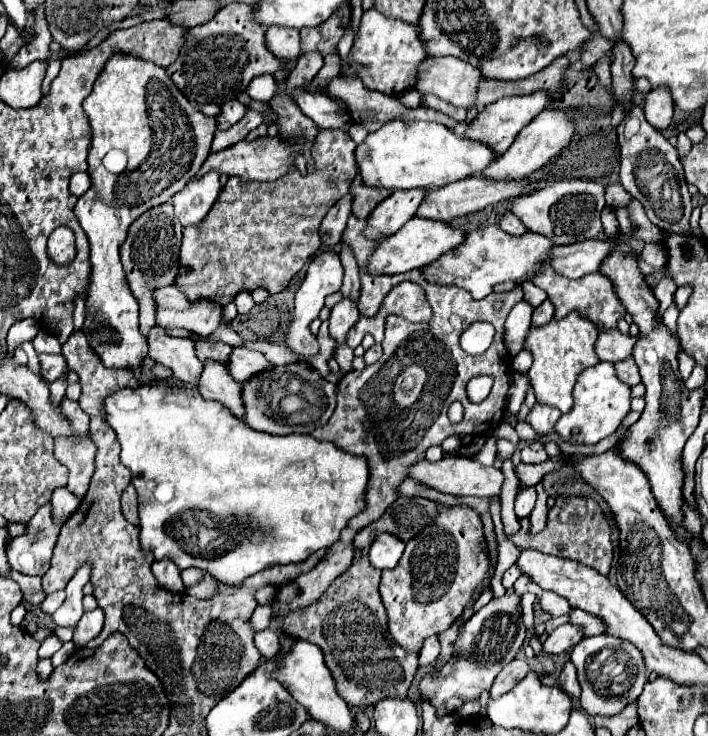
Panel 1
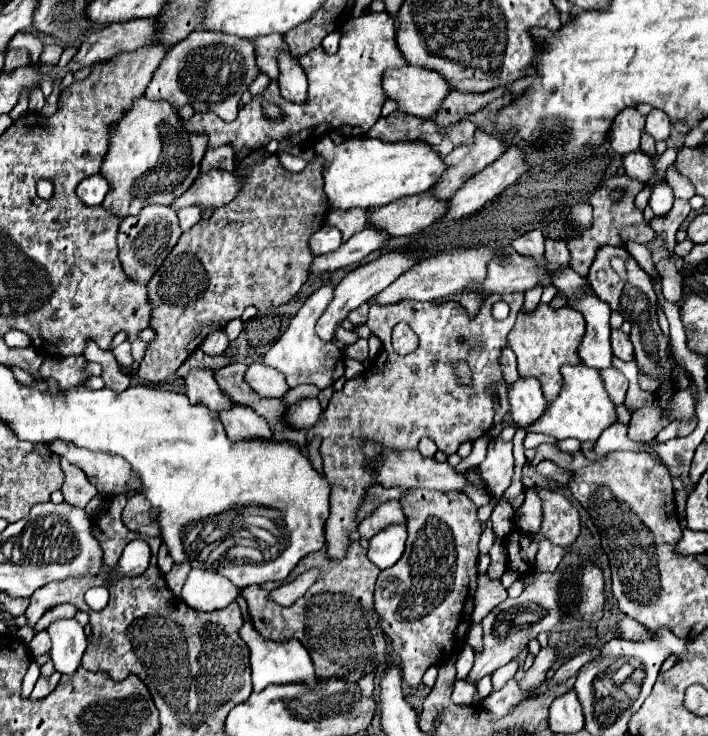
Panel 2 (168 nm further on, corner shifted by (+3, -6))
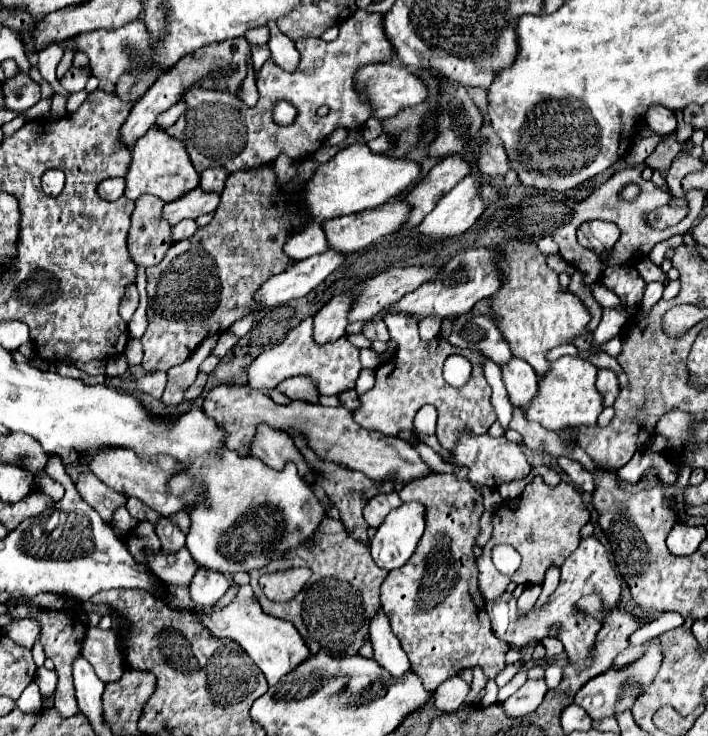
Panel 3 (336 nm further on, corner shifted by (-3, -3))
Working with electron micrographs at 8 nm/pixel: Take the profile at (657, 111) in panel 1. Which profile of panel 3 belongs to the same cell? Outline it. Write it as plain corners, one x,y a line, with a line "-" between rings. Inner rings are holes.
654,105
646,111
644,115
646,125
656,133
656,135
670,135
676,131
676,115
674,111
662,107
662,105

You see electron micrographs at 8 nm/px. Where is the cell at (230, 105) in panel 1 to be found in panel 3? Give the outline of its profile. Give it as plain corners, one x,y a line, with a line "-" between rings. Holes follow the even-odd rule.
358,9
352,17
348,17
342,25
340,25
340,35
338,39
326,43
322,39
304,39
296,43
296,49
300,51
300,67
294,73
286,73
282,71
272,59
268,59
258,75
258,91
260,91
260,99
254,107
246,107
242,105
234,95
230,93
220,93
220,91
206,91
206,89
190,89
184,93
184,101
188,103
186,113
166,131
178,139
184,141
192,163
196,167
196,171
204,171
206,167
226,167
230,173
240,171
240,169
252,169
264,163
272,163
278,153
286,153
288,157
292,157
294,161
300,159
308,159
308,155
312,155
322,143
324,139
336,129
336,127
344,127
348,131
358,131
364,127
364,123
372,117
372,105
368,105
368,101
364,101
364,97
360,97
360,93
356,93
356,71
362,69
364,65
372,65
372,63
388,63
394,57
394,47
388,39
388,35
384,33
384,17
380,13
368,13
364,9
-
278,99
286,99
290,101
296,109
298,115
294,119
294,123
290,127
280,127
272,121
272,105
-
328,105
330,113
326,117
318,117
318,107

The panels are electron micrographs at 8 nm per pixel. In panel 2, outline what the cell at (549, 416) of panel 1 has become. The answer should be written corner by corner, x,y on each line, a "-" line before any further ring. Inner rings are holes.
518,378
508,386
510,398
510,418
512,422
526,426
538,420
546,408
546,398
540,390
540,382
536,378

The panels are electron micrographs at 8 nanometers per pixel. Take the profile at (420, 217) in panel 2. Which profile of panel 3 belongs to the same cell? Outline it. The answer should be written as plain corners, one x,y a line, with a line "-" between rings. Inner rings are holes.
400,199
400,201
380,205
380,209
366,209
364,213
354,213
352,217
330,219
322,225
322,229
324,229
328,243
334,251
354,253
358,249
364,249
366,245
370,245
378,237
384,237
388,233
396,233
398,229
402,229
402,225
408,221
408,217
410,217
410,205
404,199

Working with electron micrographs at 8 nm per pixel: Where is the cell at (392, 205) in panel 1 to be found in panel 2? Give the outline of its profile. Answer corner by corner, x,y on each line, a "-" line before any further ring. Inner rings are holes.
364,228
362,232
354,234
348,242
344,242
338,250
322,256
314,256
308,276
320,276
326,272
334,272
338,268
346,268
364,260
370,252
374,252
382,240
388,240
384,232
374,232
374,228

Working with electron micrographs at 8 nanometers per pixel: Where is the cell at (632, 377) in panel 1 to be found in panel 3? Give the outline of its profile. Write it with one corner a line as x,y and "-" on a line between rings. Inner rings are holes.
600,369
598,371
598,381
596,381
598,391
604,395
604,405
610,407
614,405
616,397
620,395
620,383
618,383
618,375
610,369

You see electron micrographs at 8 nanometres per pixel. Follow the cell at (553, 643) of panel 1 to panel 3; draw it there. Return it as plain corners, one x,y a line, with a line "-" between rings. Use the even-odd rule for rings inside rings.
528,679
512,697
508,697
504,701
506,715
508,717
524,717
524,715
532,713
542,703
546,691
548,691
548,687
546,687
544,679
536,679
536,681

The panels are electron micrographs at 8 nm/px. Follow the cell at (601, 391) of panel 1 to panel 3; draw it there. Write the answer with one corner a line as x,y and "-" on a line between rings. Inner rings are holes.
564,355
552,363
550,373
540,379
540,389
538,395
534,397
530,409
526,411
528,421
540,423
544,429
546,427
592,427
596,425
596,417
604,409
604,399
600,397
600,391
596,389
596,373
598,369
580,357
570,357

